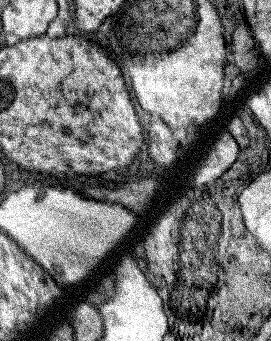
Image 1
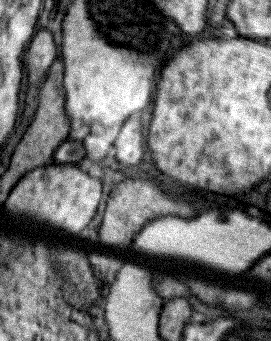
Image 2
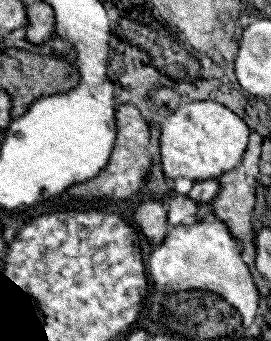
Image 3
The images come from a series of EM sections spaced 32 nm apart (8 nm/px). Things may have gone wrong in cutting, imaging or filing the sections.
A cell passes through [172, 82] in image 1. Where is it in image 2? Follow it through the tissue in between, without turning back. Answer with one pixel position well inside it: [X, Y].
[99, 82]

